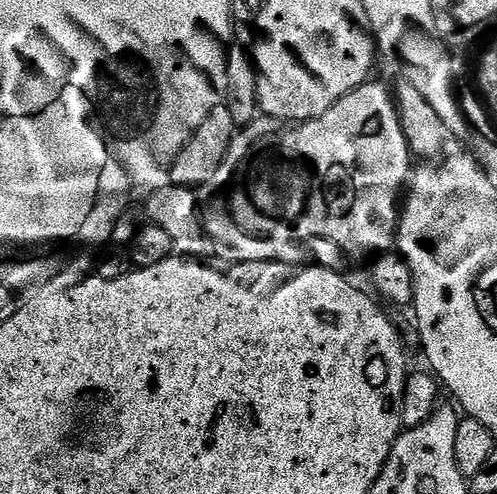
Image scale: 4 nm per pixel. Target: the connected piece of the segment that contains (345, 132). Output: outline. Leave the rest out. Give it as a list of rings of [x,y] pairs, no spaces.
[[[369,80],[363,86],[354,88],[334,108],[330,108],[322,116],[318,116],[309,122],[301,122],[295,128],[281,129],[279,134],[272,134],[257,142],[245,158],[240,167],[234,189],[230,194],[230,205],[234,220],[248,234],[270,240],[286,240],[287,242],[306,242],[309,238],[325,238],[334,244],[338,244],[346,252],[357,250],[360,254],[375,255],[377,252],[388,252],[396,246],[396,228],[400,225],[400,212],[402,209],[402,195],[410,181],[410,175],[414,169],[414,155],[408,149],[406,136],[402,136],[402,124],[400,113],[396,110],[396,100],[391,89],[387,90],[380,82]]]

